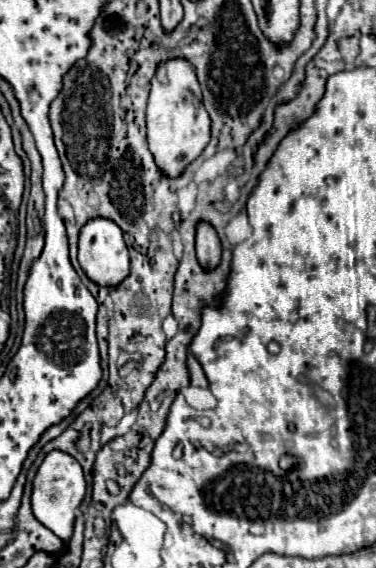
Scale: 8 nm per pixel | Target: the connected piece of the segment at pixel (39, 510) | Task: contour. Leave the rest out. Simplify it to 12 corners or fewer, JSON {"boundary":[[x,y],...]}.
{"boundary":[[49,452],[33,480],[35,518],[65,544],[85,496],[79,462]]}

